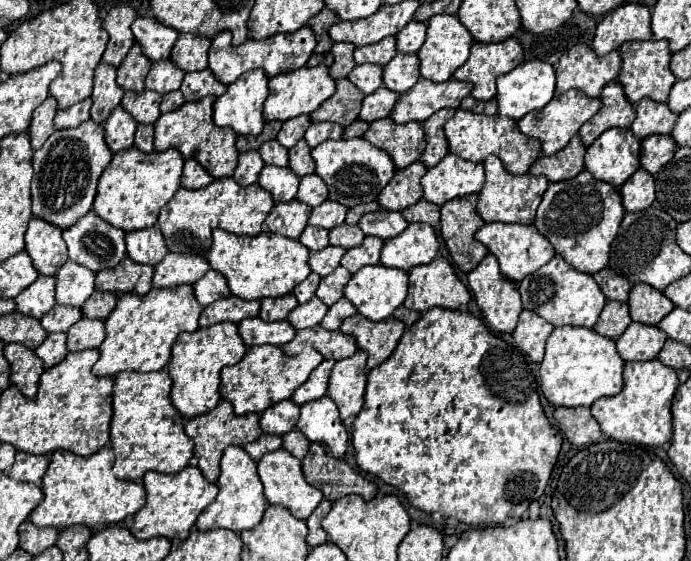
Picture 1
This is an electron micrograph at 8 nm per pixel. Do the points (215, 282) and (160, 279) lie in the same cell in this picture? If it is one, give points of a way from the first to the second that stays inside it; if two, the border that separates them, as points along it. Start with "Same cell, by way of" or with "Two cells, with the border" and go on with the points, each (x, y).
Two cells, with the border (193, 285), (197, 281), (199, 281), (199, 279), (202, 279), (205, 276), (205, 273), (207, 273), (207, 271), (210, 271), (211, 269)

